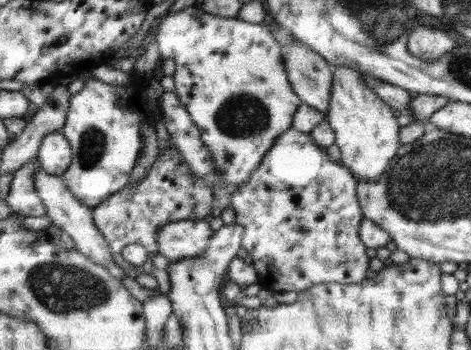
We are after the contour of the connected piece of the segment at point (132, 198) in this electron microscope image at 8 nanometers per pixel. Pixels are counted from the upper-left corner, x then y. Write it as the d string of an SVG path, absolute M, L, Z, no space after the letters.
M170 137L164 145L164 152L158 152L150 171L137 185L124 186L92 210L94 224L108 243L114 262L123 270L135 269L134 265L123 259L124 247L140 244L148 250L148 257L152 258L159 254L157 236L166 223L180 219L204 220L217 206L212 188L190 170L190 166L182 160L182 154L176 152Z

